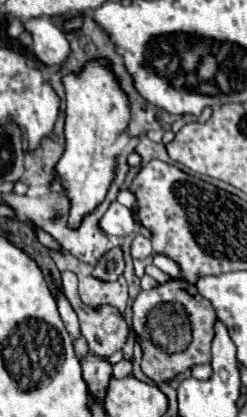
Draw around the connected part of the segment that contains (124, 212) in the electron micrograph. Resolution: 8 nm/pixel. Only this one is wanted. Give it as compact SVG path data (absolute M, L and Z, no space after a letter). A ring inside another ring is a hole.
M112 202L110 208L104 212L104 216L100 218L98 226L108 236L126 236L134 232L134 218L126 206Z

